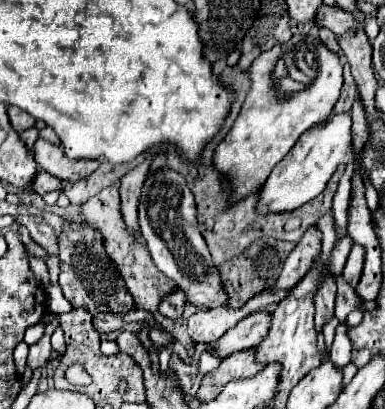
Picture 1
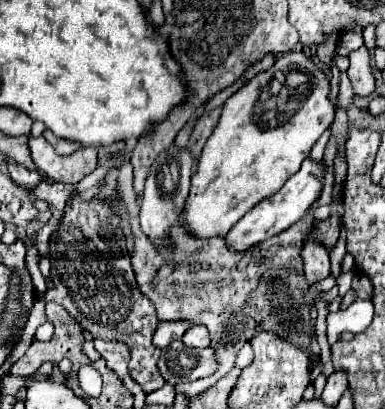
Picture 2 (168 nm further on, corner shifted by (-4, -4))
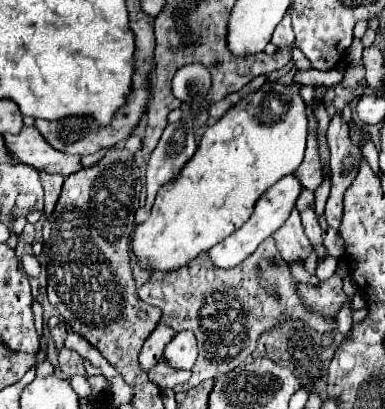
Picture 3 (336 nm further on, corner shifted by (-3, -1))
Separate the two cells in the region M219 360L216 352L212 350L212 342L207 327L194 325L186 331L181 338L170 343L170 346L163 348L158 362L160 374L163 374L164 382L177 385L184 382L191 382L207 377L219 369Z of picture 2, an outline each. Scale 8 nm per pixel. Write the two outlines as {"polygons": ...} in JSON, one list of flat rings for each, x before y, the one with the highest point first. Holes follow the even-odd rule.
{"polygons":[[[194,325,181,336,181,341,187,344,187,347,206,348,212,346,210,334,207,327,203,325]],[[181,338,163,348,158,362,164,382,177,385,207,377,219,369,219,360,212,346,206,348,187,347]]]}

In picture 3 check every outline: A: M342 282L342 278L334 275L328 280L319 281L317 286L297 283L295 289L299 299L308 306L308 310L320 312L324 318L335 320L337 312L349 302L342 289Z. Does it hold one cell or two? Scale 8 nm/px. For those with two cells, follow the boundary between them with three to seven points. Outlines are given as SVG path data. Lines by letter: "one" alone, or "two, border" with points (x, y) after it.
A: one

